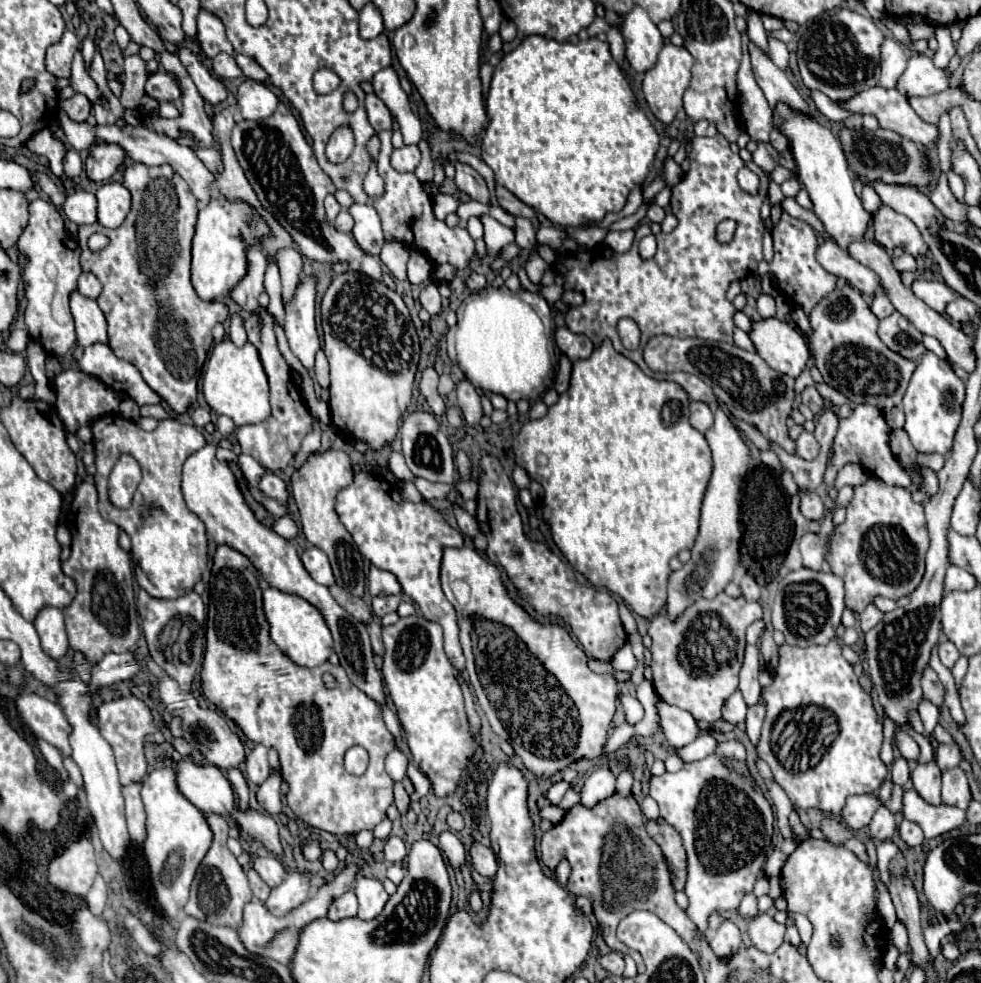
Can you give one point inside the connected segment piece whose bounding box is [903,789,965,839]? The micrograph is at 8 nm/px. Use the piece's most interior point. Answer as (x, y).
(934, 821)

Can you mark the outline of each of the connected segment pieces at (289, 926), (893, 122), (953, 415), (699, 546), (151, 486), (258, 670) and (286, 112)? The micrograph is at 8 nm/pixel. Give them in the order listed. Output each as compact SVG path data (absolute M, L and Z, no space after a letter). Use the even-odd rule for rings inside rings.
M345 863L345 865L343 865L339 871L335 871L335 875L333 875L329 881L325 881L305 903L301 903L299 907L291 909L285 917L275 917L275 915L269 913L269 909L267 909L261 901L257 901L257 899L249 901L249 903L245 905L245 909L243 909L243 921L241 921L241 925L239 925L239 937L241 937L243 945L245 945L245 949L251 951L251 953L255 953L255 955L269 957L269 959L275 959L275 961L279 961L279 963L283 963L283 965L289 965L289 961L291 961L291 957L293 957L293 953L295 953L297 939L299 939L299 929L303 929L303 925L311 923L313 919L325 917L327 911L329 911L329 905L331 905L337 897L341 897L343 893L347 893L347 891L353 889L355 879L359 877L359 871L361 871L359 865L355 865L355 863Z
M869 87L869 89L865 89L865 91L861 91L861 93L853 95L851 99L837 103L837 105L839 105L839 107L843 107L845 111L849 111L849 113L855 113L855 115L873 115L873 117L877 117L879 127L889 129L889 131L895 131L897 135L907 137L907 139L911 139L911 141L915 141L915 143L933 145L933 143L937 141L937 137L939 137L937 127L935 127L935 125L925 123L925 121L923 121L923 119L921 119L913 109L911 109L911 105L909 105L907 97L903 97L897 89Z
M927 351L909 381L907 393L903 397L903 411L905 414L904 430L907 431L913 447L919 453L941 453L945 455L951 451L953 435L959 425L959 409L963 403L965 383L955 375L951 363L947 359L937 357L935 353Z
M717 409L715 425L705 433L705 439L713 453L713 475L701 507L701 527L699 537L691 549L691 559L683 565L681 571L673 571L667 585L667 617L675 621L689 605L699 599L713 599L725 589L733 579L733 571L739 563L739 501L741 501L741 481L749 469L749 449L739 429L731 419Z
M115 413L99 417L91 429L95 443L95 485L99 491L99 513L107 521L115 519L115 523L130 536L137 583L157 599L175 599L191 591L207 568L207 535L199 517L187 511L183 505L185 499L181 493L181 467L189 455L205 447L205 437L193 425L183 425L177 419L163 419L159 421L157 429L147 433L137 423L127 421ZM123 453L129 453L137 459L143 476L129 509L113 507L107 495L107 477ZM129 518L133 520L133 529L127 531L127 527L131 527Z
M219 545L211 571L213 575L209 583L209 613L205 633L207 643L201 669L203 695L229 719L233 719L249 741L277 749L281 759L281 775L289 785L287 803L297 819L333 835L373 829L385 819L385 811L393 803L393 779L387 775L383 761L385 755L395 747L395 741L385 727L379 705L351 685L341 665L323 663L321 667L307 669L295 665L281 649L273 645L261 605L259 573L243 553L229 545ZM325 671L333 673L335 687L327 689L323 685L321 673ZM353 745L361 745L369 753L369 767L361 777L347 773L343 767L343 755Z
M281 101L275 113L267 119L235 123L231 143L259 201L293 235L303 255L321 263L349 261L351 269L381 281L381 261L361 251L349 233L341 233L329 223L323 199L329 193L335 193L335 185L331 177L319 169L313 149L305 144L301 127L287 103Z

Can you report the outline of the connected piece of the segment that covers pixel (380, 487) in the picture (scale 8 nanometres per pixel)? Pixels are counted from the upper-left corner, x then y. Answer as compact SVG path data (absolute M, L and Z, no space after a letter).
M359 471L355 473L355 479L353 483L339 491L337 495L337 515L341 519L341 523L345 525L345 529L351 533L353 541L357 543L361 555L365 555L373 565L381 567L381 569L387 569L391 571L397 581L401 583L401 589L405 595L409 595L419 607L421 607L421 613L429 619L429 621L435 621L443 627L443 635L445 635L445 653L449 655L449 659L457 665L459 671L463 671L463 651L461 651L461 645L459 645L459 627L457 627L457 617L455 617L455 609L453 605L447 601L447 597L443 595L441 591L441 583L439 583L439 561L441 561L441 551L443 547L463 547L465 545L465 539L459 531L455 531L453 527L449 527L445 523L445 519L433 509L429 507L427 503L409 503L401 497L399 493L399 487L397 485L391 485L389 481L385 481L383 477L379 475L373 475L373 473L365 473L365 471Z

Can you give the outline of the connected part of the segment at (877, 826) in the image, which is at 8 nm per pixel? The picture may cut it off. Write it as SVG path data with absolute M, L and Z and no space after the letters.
M881 805L881 807L875 811L875 815L873 815L871 823L869 823L869 835L871 835L873 839L885 841L885 839L891 839L891 837L893 837L895 827L897 827L897 825L895 825L895 817L889 813L887 807Z

